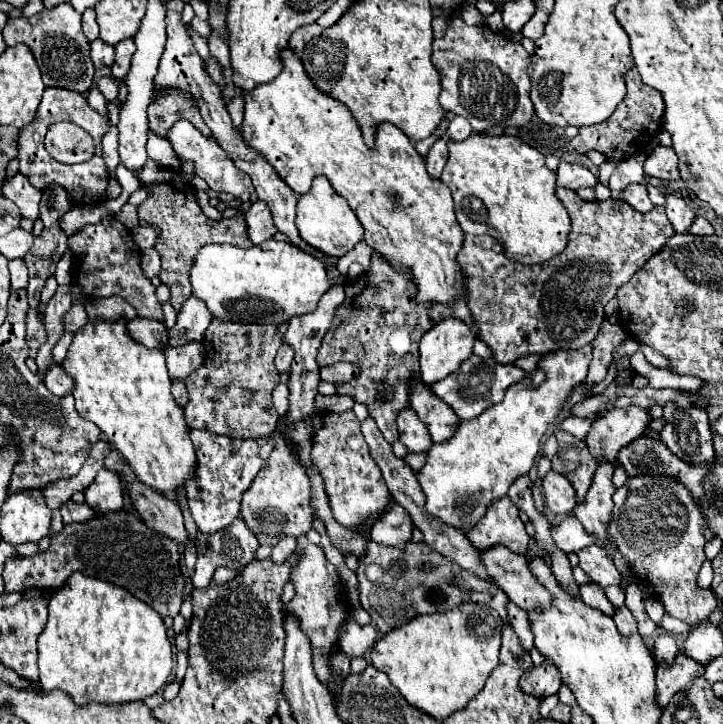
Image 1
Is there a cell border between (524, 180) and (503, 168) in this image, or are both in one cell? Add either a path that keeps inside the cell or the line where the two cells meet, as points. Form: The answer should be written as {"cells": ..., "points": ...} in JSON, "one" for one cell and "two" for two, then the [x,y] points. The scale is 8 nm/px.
{"cells":"one","points":[[510,177]]}

